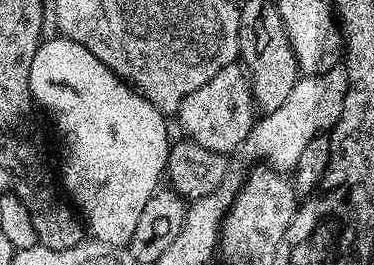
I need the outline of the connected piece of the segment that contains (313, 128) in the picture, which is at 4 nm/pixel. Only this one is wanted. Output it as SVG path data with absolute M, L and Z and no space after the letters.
M342 65L329 68L329 72L303 74L297 84L293 84L289 97L282 102L281 108L263 114L252 126L249 136L242 144L241 154L247 158L256 158L256 163L266 164L273 170L291 172L308 143L314 137L322 135L329 124L334 124L339 119L346 91L347 72Z

